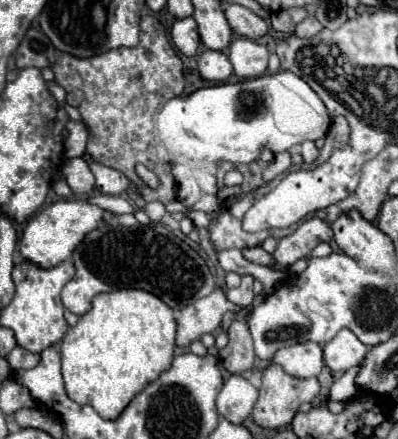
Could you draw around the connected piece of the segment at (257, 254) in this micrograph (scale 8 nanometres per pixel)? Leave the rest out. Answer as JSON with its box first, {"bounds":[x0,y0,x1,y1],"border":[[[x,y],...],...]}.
{"bounds":[241,246,273,266],"border":[[[253,246],[253,248],[243,248],[241,250],[243,256],[249,260],[249,262],[255,262],[255,264],[265,264],[265,266],[271,266],[273,264],[273,256],[267,254],[263,248],[259,246]]]}

